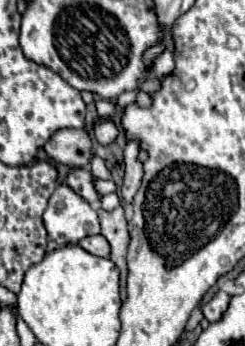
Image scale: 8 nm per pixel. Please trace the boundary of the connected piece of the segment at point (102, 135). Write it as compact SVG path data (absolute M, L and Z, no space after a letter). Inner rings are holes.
M98 121L98 123L94 125L94 135L96 135L98 143L108 145L108 143L112 143L112 141L116 139L118 127L116 127L112 121Z

